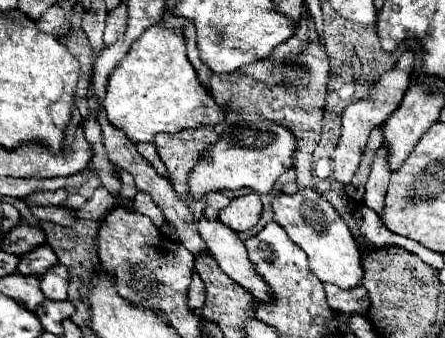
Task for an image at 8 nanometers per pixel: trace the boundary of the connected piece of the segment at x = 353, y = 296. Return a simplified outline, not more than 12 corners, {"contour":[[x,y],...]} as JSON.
{"contour":[[324,285],[328,305],[342,313],[360,313],[370,307],[368,291]]}

